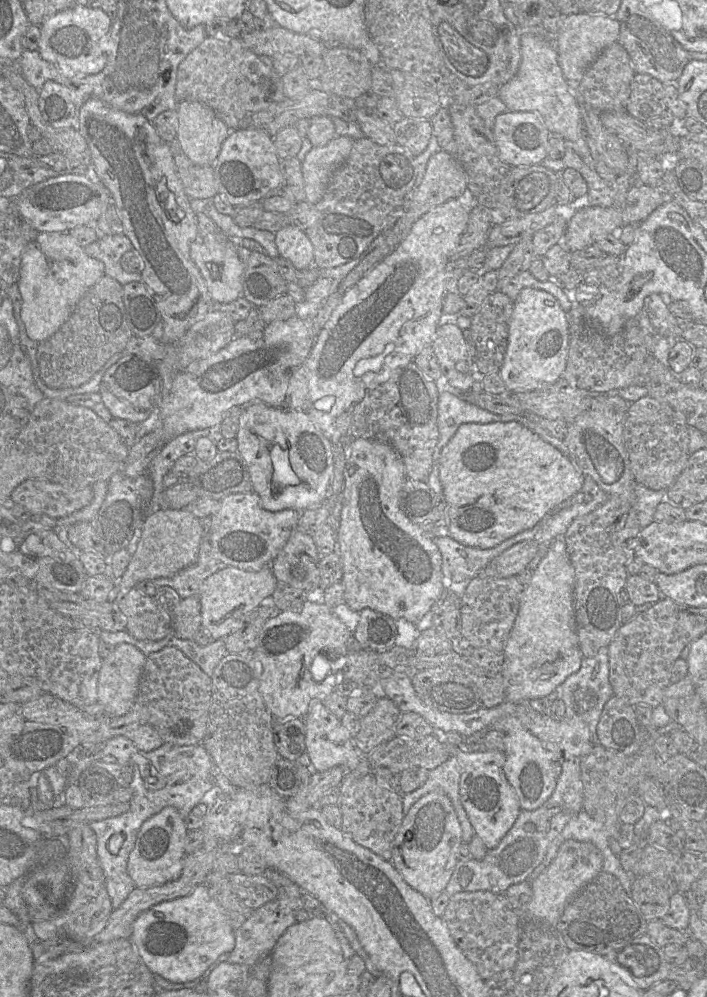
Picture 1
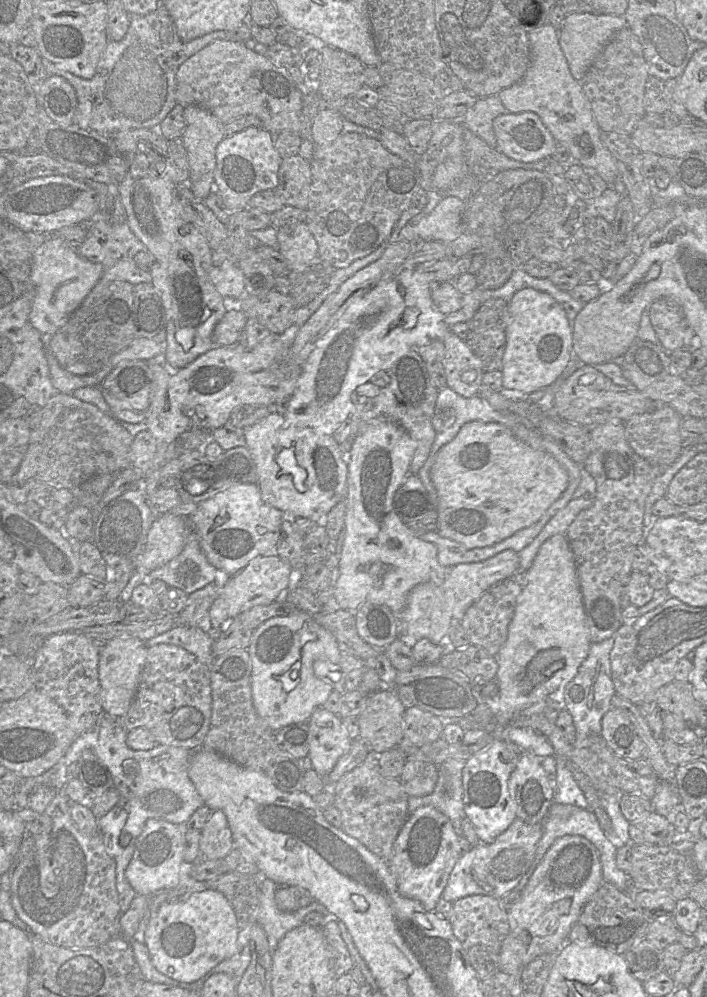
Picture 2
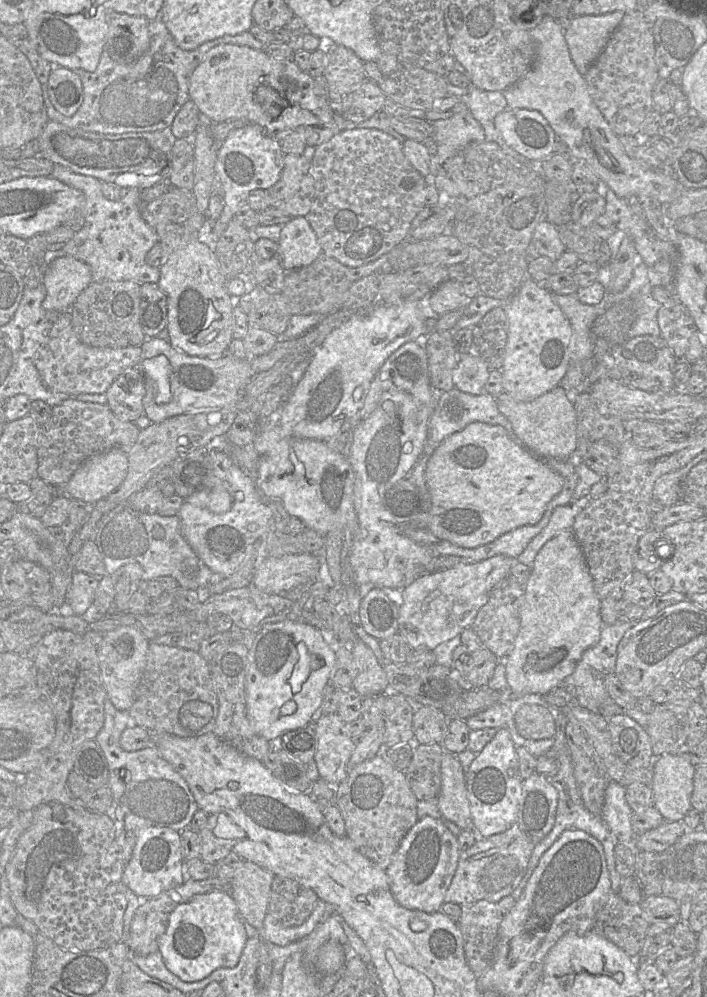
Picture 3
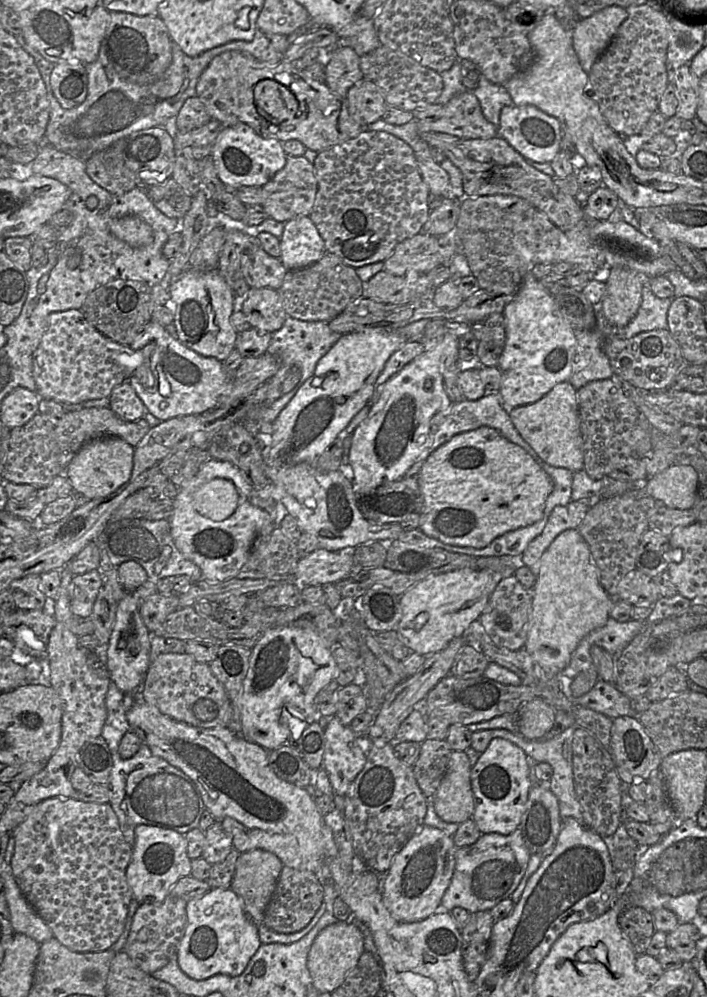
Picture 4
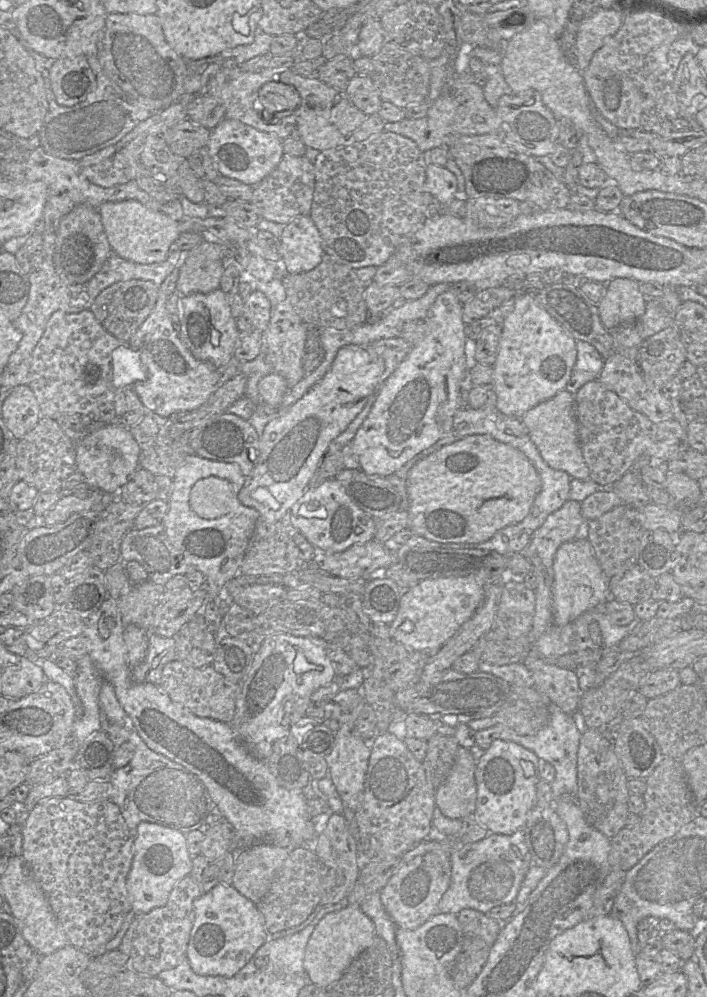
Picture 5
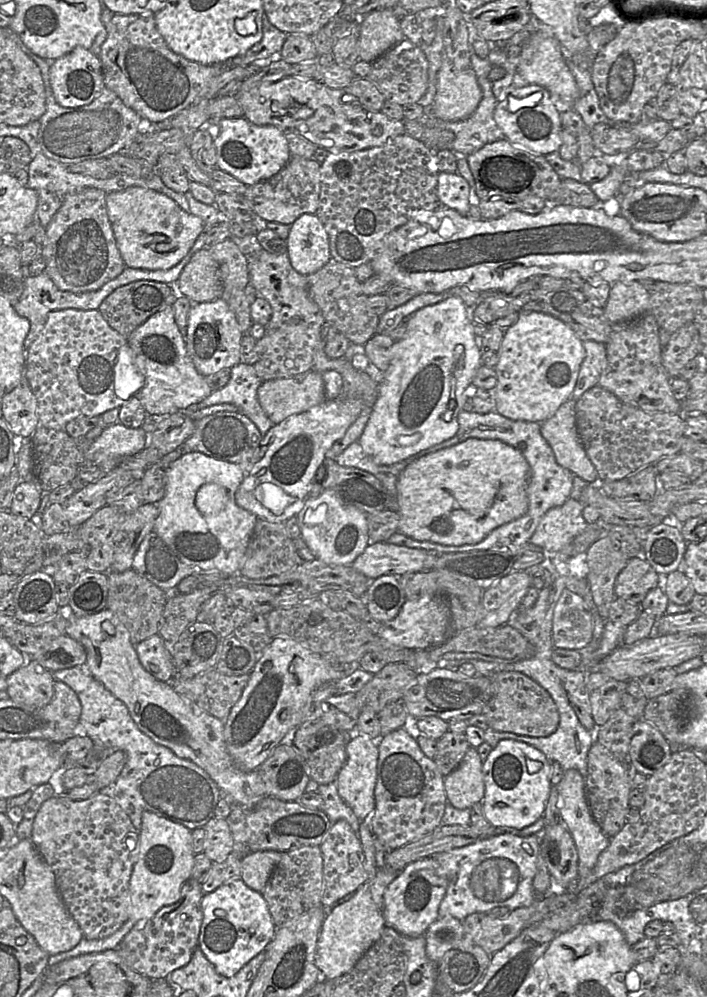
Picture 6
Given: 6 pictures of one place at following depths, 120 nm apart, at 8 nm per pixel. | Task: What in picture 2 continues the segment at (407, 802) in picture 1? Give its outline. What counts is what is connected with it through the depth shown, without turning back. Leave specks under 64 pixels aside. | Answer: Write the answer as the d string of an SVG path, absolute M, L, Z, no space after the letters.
M449 759L438 766L439 774L434 791L426 796L409 796L408 813L422 806L433 806L446 815L458 837L463 837L463 820L466 818L463 805L462 772L465 760Z

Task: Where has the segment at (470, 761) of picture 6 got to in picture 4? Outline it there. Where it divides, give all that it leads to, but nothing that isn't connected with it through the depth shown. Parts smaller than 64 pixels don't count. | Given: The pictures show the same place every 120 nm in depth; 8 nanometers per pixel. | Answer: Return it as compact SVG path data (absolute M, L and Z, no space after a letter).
M452 750L446 773L432 797L435 812L443 821L461 824L472 818L471 770L465 751Z

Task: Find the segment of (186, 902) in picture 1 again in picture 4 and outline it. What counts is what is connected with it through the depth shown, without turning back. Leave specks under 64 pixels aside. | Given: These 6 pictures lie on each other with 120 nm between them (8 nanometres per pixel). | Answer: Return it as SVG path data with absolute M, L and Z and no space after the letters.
M211 888L186 905L187 925L177 950L180 969L194 980L216 974L240 975L262 944L257 925L248 917L243 902L229 888Z

